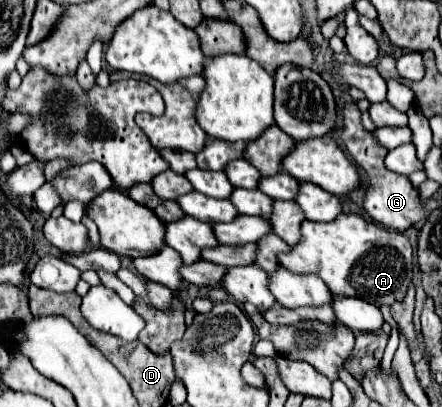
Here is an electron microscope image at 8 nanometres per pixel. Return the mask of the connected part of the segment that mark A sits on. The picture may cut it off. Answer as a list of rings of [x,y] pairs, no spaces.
[[[340,215],[330,223],[304,221],[302,239],[290,253],[280,255],[282,267],[292,273],[314,273],[336,293],[336,297],[356,297],[374,305],[402,301],[412,277],[412,245],[404,233],[388,231],[360,215]]]

